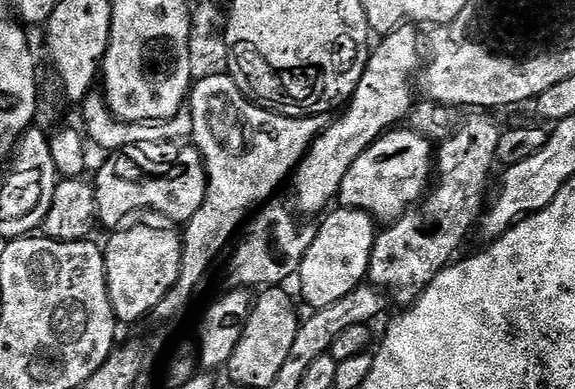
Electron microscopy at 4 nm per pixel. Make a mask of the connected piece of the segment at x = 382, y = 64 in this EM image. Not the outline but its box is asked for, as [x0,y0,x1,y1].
[292,22,420,216]

